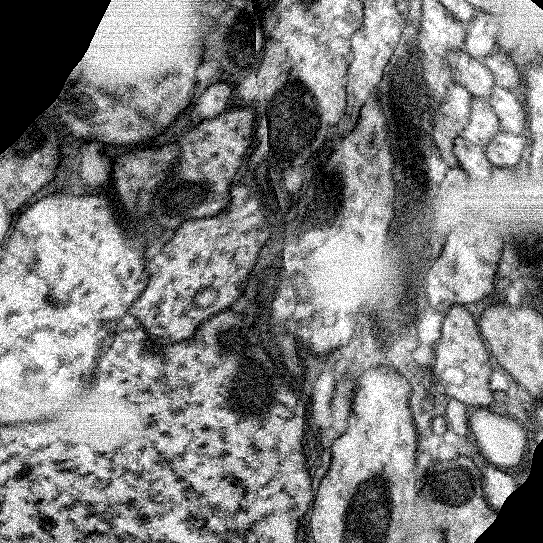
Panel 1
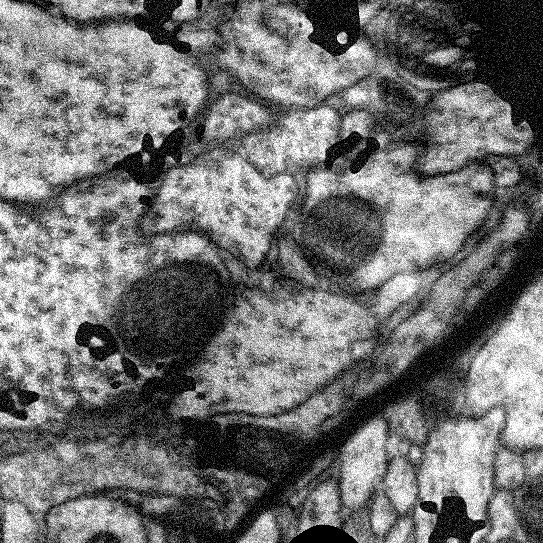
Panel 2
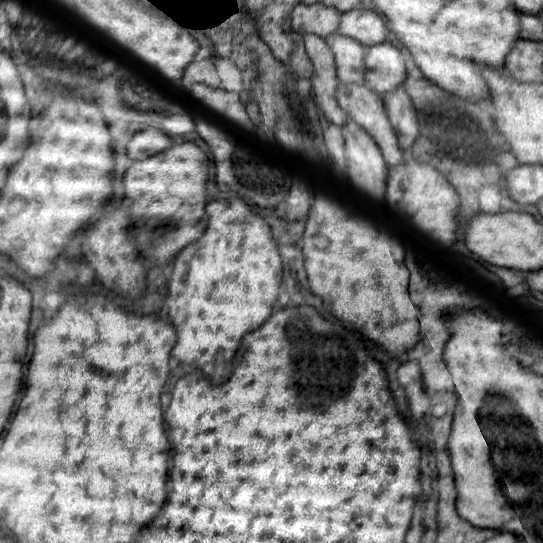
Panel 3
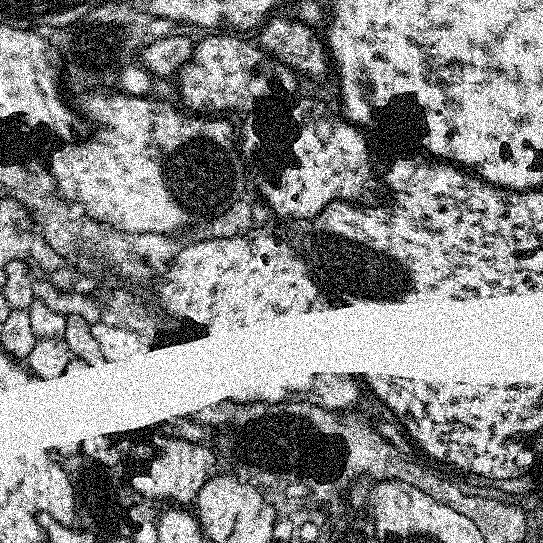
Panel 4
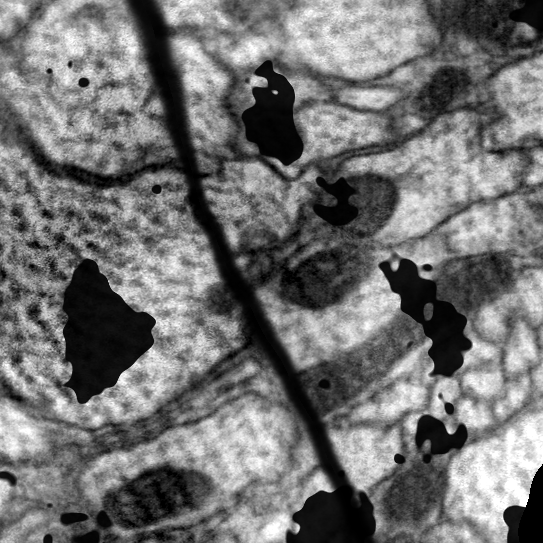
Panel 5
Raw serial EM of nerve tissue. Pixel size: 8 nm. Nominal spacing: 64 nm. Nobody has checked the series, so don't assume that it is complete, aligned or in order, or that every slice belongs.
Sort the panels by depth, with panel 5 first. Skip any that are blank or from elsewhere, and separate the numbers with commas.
5, 1, 3, 4, 2

